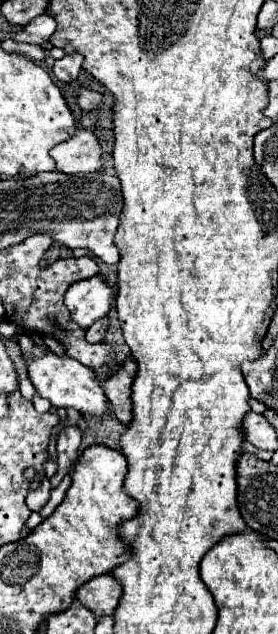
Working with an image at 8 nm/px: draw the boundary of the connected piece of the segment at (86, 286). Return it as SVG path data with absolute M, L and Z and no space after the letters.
M102 275L78 281L66 291L64 303L68 305L70 319L82 329L88 329L96 319L106 317L112 303L112 287Z

